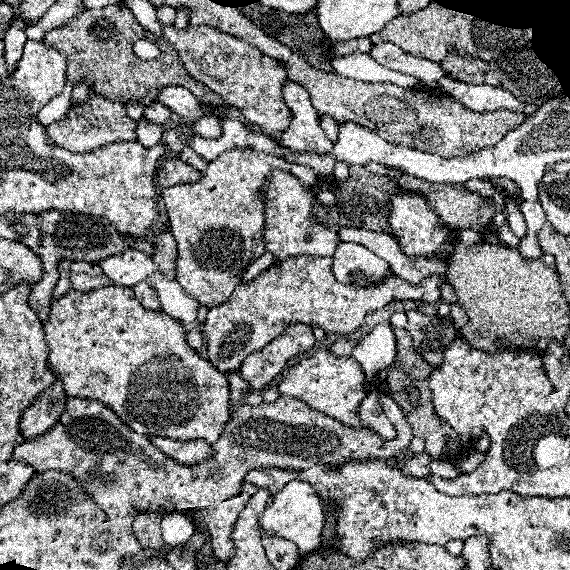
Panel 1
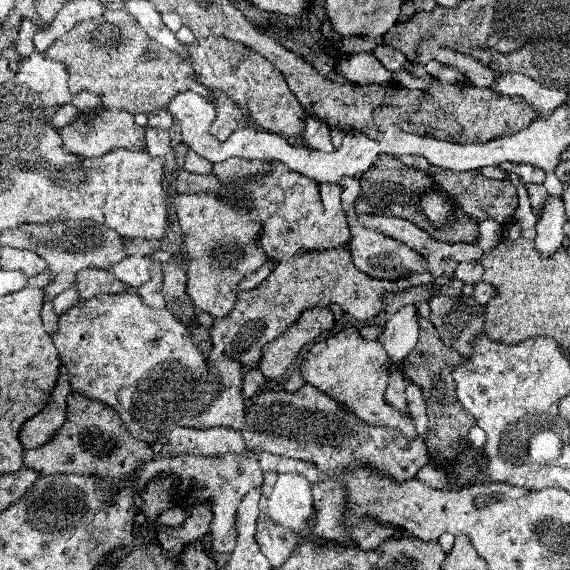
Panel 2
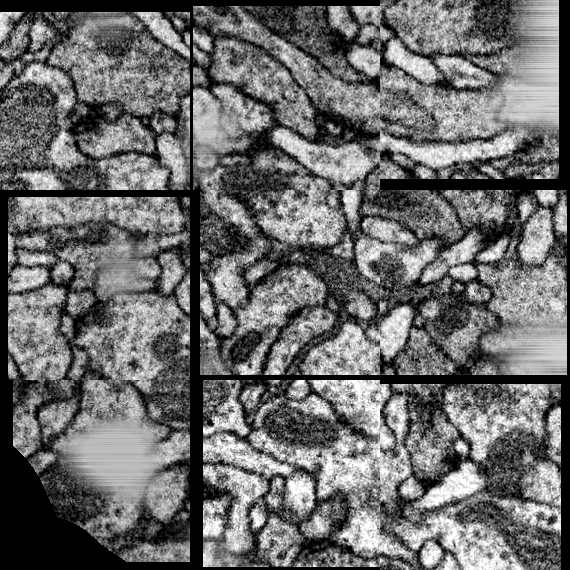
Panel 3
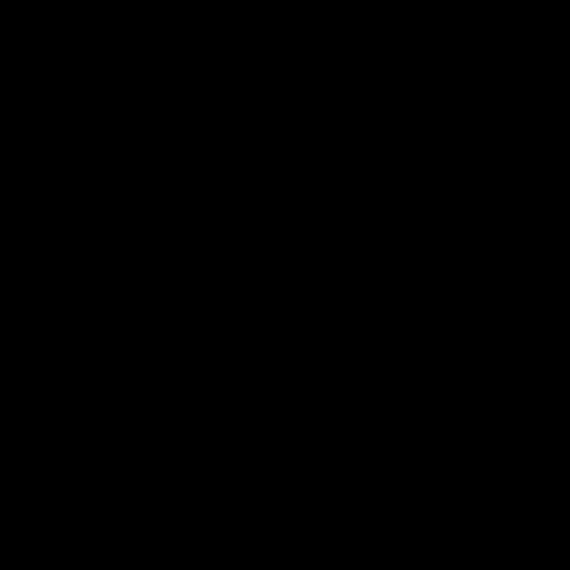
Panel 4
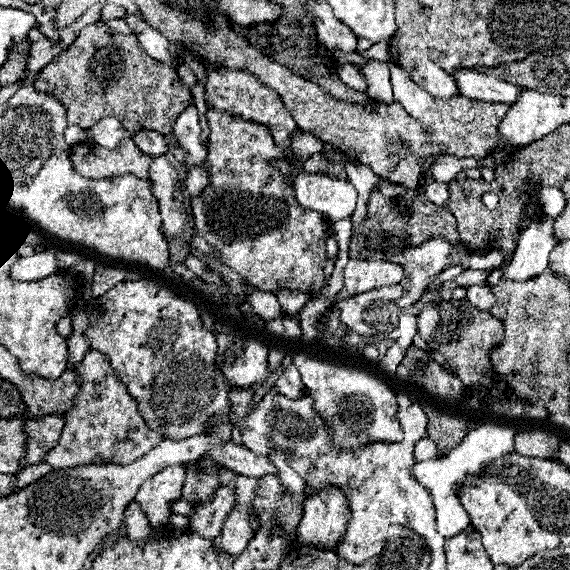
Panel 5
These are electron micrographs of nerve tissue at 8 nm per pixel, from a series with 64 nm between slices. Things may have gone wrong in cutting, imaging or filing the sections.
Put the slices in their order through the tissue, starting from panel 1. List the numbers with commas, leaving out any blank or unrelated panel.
1, 2, 3, 5

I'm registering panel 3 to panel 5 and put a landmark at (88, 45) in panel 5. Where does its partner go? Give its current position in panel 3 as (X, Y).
(95, 27)

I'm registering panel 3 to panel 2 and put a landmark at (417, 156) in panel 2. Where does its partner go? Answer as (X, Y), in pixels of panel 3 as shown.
(399, 153)

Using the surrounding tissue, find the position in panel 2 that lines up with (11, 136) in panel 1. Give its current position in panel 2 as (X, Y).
(17, 141)

